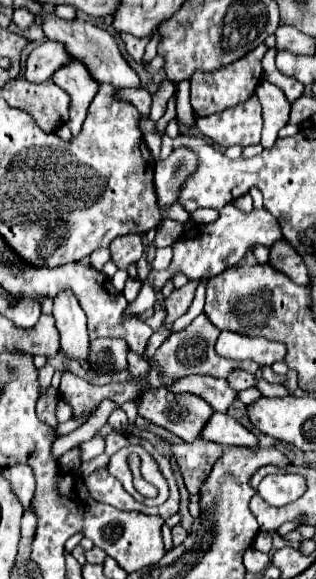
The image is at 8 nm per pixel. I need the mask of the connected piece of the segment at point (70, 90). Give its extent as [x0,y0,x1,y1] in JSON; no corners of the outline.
[53,62,99,136]

